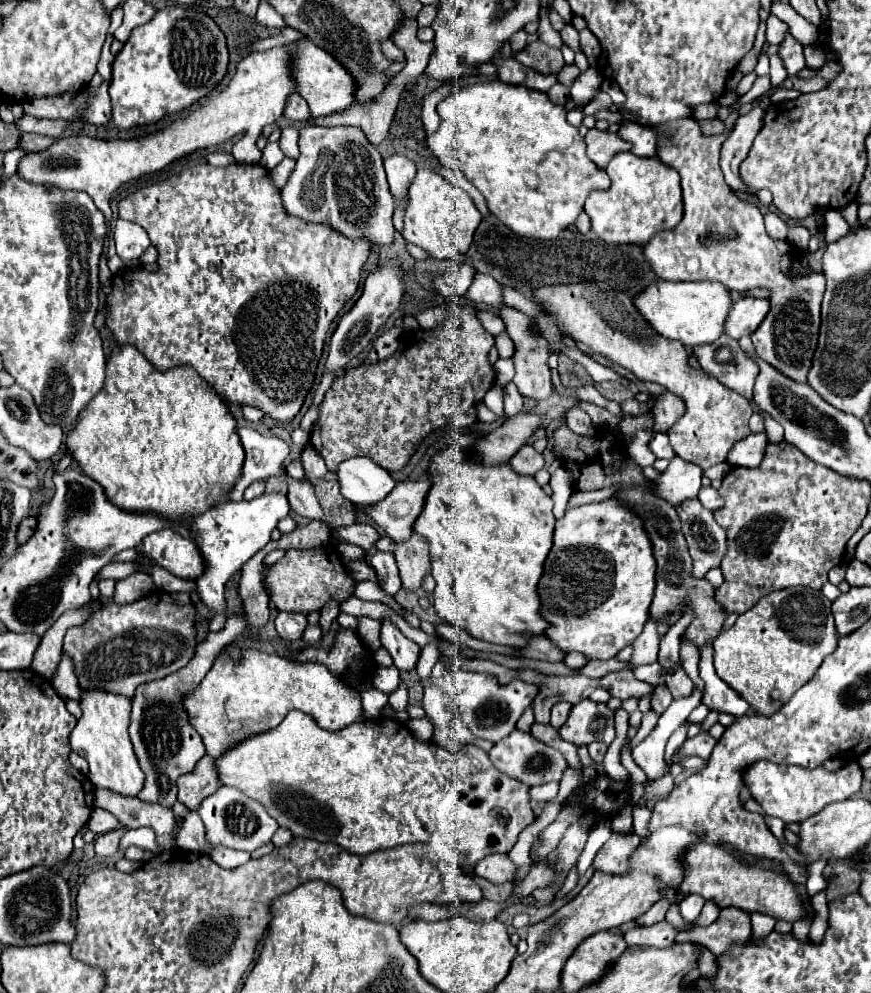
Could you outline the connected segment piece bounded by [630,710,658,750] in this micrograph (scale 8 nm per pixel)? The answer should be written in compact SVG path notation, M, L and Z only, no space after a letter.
M650 711L646 714L643 714L641 725L638 728L636 736L630 740L630 749L632 750L637 744L643 741L650 732L655 728L658 721L658 716L654 711Z

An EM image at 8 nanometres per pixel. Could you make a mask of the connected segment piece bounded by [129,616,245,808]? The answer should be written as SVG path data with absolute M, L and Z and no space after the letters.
M229 616L227 624L219 632L209 632L209 636L197 646L197 652L193 660L181 668L179 672L155 682L155 684L141 684L133 696L133 714L131 714L131 726L129 736L137 754L137 760L145 772L145 788L139 794L139 800L147 804L161 804L165 808L171 808L177 800L177 778L191 772L197 762L205 756L203 740L199 734L187 724L187 712L183 712L183 692L187 688L195 688L199 680L209 672L215 656L231 642L235 640L245 628L245 622L241 616Z

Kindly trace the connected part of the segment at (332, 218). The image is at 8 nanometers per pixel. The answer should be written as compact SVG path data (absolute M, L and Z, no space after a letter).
M305 126L299 136L301 156L281 190L283 208L289 216L305 222L325 224L349 240L369 240L385 246L393 242L393 196L379 152L371 146L361 128L355 126Z

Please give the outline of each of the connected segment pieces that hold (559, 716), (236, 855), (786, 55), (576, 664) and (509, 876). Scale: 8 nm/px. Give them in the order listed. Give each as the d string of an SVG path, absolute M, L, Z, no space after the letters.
M567 702L555 704L555 706L551 708L551 726L553 726L553 728L561 728L561 726L565 724L569 712L571 712L571 704L567 704Z
M213 848L213 852L209 852L209 858L213 862L217 862L221 868L235 868L245 864L251 856L247 852L239 852L239 850L229 850L229 848Z
M785 36L785 40L779 44L777 54L783 60L787 76L795 76L799 70L803 70L803 66L805 66L803 46L799 46L791 36Z
M569 652L567 658L565 658L565 664L567 664L569 668L575 668L575 670L583 668L587 662L589 662L589 658L587 658L585 654L581 654L581 652Z
M495 854L495 856L487 856L487 860L479 862L475 866L475 874L493 884L505 884L505 882L515 882L517 866L509 860L507 854Z

